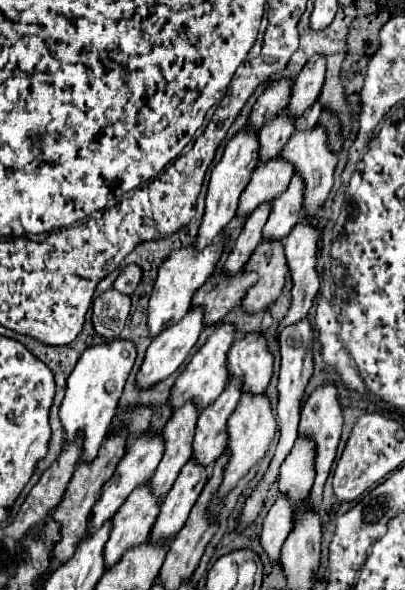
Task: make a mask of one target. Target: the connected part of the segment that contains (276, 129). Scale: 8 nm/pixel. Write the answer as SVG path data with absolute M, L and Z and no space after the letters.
M282 112L274 120L270 120L258 132L258 140L260 140L258 162L264 164L264 162L276 158L280 154L280 150L284 148L284 144L288 142L288 138L292 136L292 132L294 132L294 122L286 116L286 112Z

